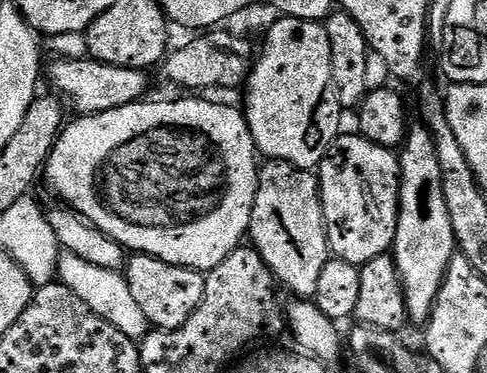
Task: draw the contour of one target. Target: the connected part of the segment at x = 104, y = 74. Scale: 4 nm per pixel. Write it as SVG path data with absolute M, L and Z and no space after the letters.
M60 59L54 60L51 67L51 83L54 90L62 96L71 97L71 103L80 116L109 113L109 109L117 109L125 105L133 105L144 98L147 91L146 70L137 67L118 67L108 63L99 63L96 59Z

